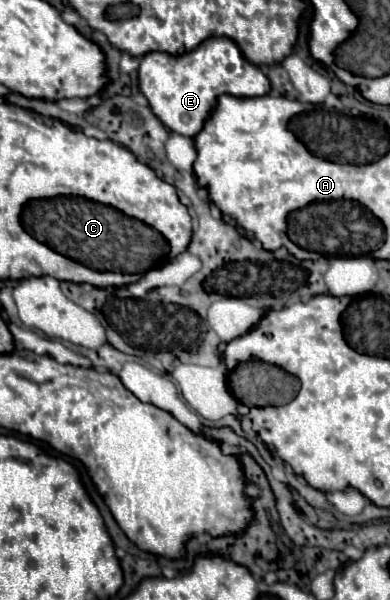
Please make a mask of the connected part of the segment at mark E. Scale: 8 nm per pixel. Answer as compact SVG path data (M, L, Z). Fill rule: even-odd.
M209 37L185 55L143 55L139 65L139 89L163 125L167 125L173 133L195 137L217 107L219 95L229 93L235 97L257 97L267 95L271 85L263 71L241 55L237 43L227 37Z

